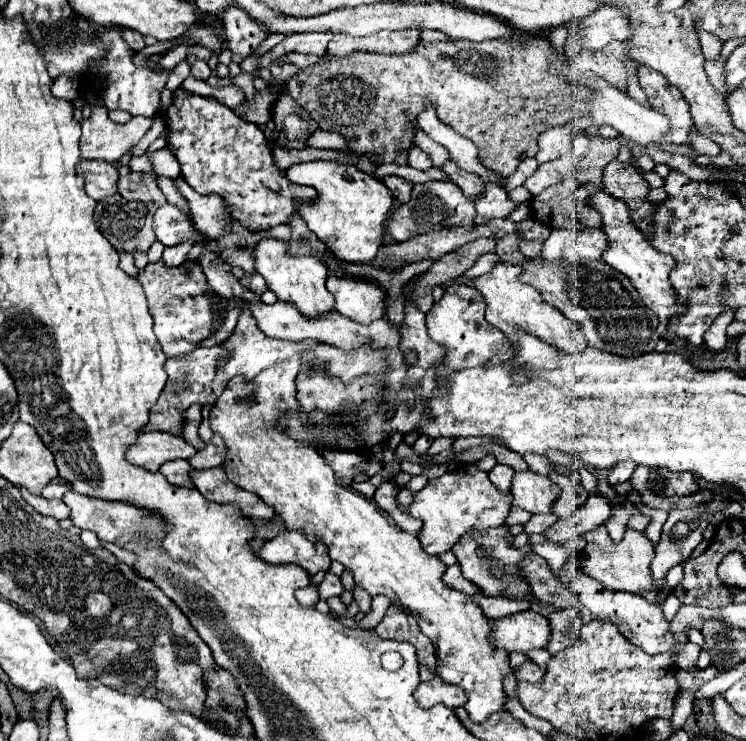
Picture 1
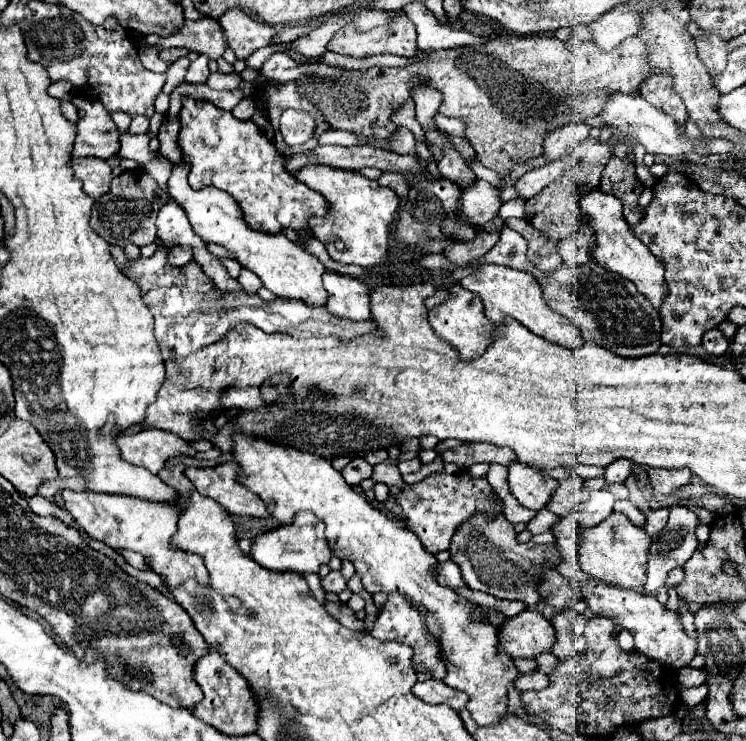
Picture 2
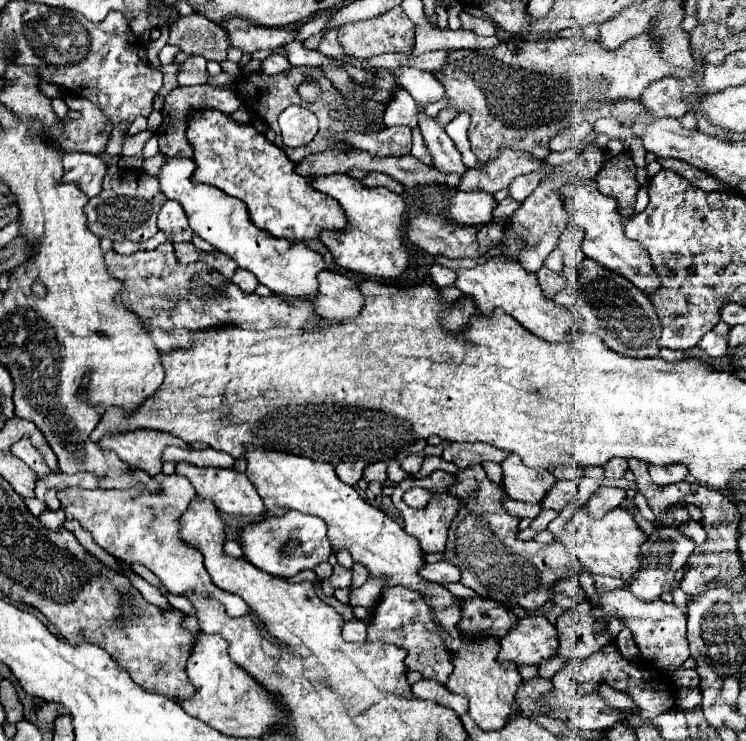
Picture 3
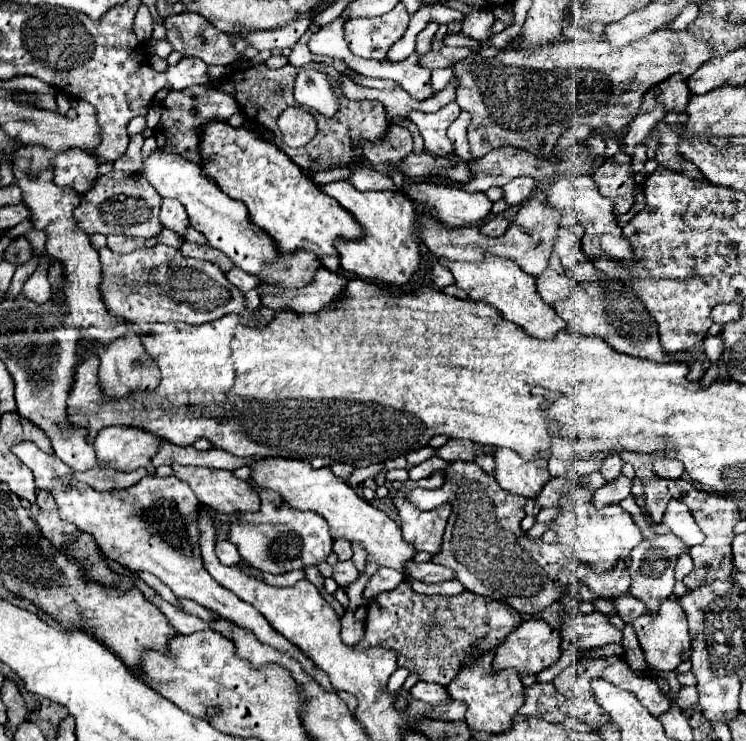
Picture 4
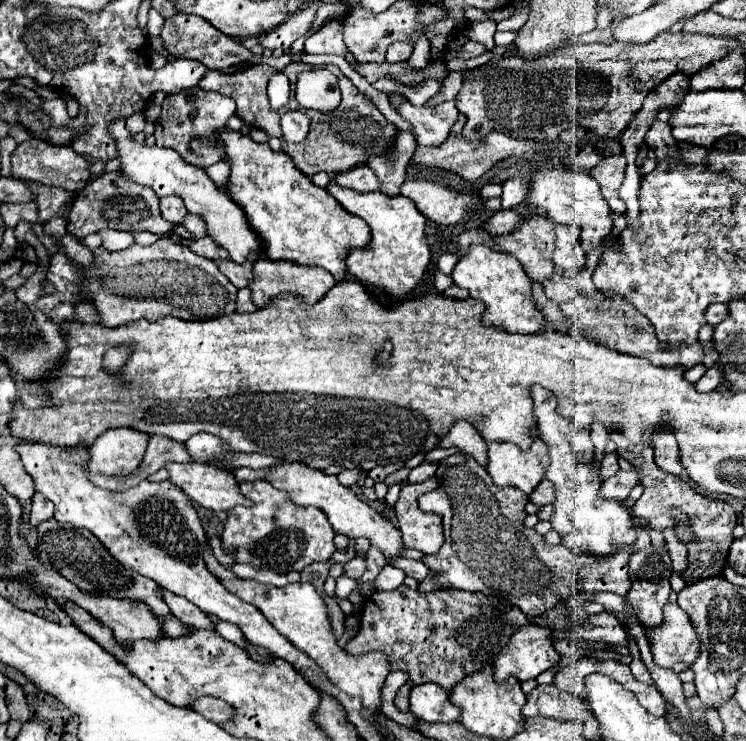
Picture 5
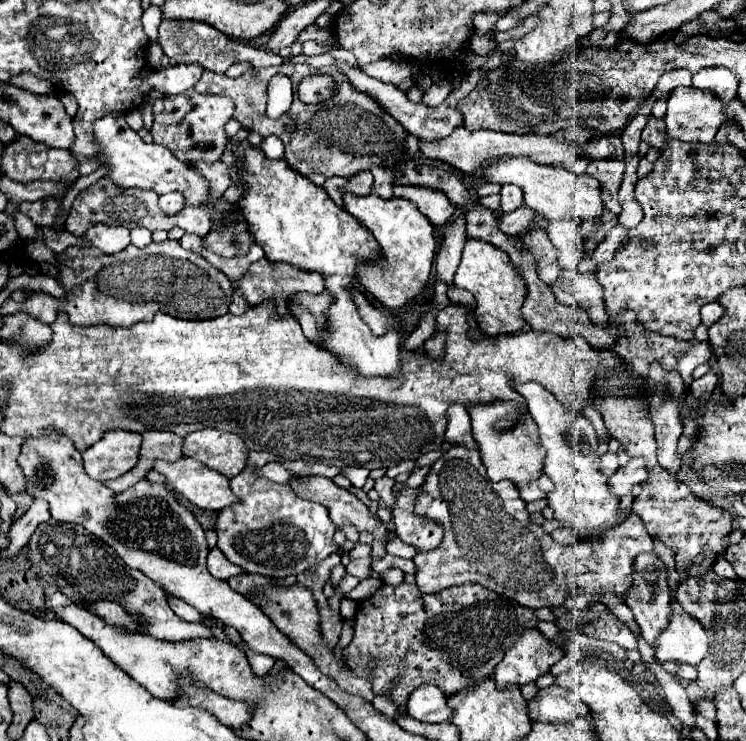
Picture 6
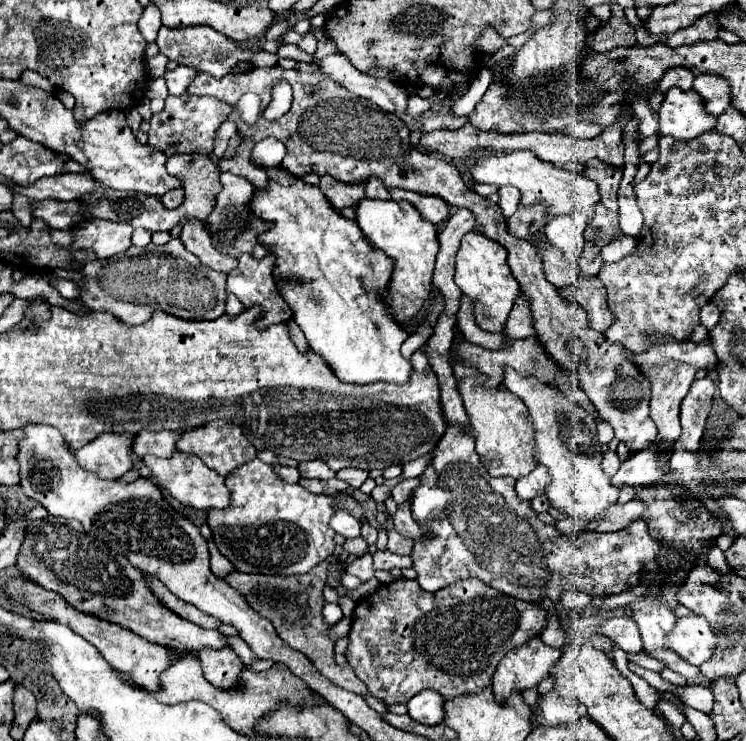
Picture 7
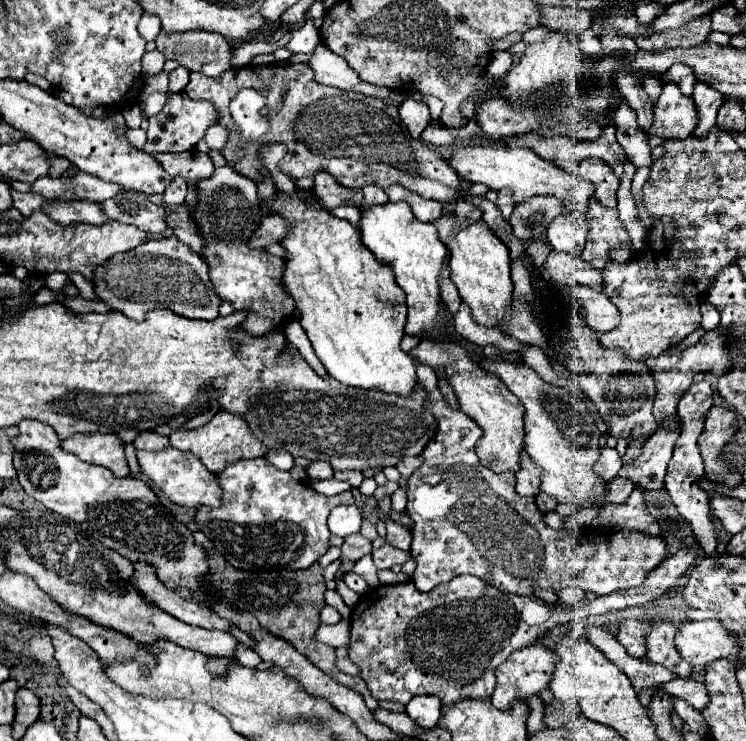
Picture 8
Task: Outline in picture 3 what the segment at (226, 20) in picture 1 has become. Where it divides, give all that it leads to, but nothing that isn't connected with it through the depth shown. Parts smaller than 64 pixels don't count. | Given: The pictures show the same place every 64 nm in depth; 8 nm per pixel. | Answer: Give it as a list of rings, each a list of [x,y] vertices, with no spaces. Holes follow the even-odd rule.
[[[230,18],[226,22],[226,32],[230,38],[230,44],[240,48],[242,52],[256,52],[256,50],[276,50],[284,44],[290,44],[296,40],[298,26],[288,28],[256,28],[246,26],[244,20]]]

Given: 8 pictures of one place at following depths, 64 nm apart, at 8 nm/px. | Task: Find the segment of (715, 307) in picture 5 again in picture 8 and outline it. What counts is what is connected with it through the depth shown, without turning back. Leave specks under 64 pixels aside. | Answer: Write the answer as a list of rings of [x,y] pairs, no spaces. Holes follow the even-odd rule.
[[[706,300],[700,302],[700,312],[702,312],[702,328],[704,330],[712,330],[718,328],[720,324],[720,314],[716,312],[716,308],[712,304],[708,304]]]

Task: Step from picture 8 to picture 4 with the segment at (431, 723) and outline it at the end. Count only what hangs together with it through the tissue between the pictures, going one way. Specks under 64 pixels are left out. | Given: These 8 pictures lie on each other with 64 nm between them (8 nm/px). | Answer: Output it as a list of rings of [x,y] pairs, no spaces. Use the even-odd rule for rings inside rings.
[[[418,682],[410,690],[414,700],[430,704],[430,718],[442,720],[442,722],[462,722],[464,720],[464,704],[458,700],[452,700],[444,686],[430,684],[430,682]]]

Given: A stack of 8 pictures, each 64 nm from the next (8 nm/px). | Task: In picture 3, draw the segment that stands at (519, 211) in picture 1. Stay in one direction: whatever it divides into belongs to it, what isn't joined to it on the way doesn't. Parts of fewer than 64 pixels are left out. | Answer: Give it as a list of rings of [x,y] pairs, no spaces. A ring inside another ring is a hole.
[[[504,198],[502,202],[498,202],[498,206],[494,208],[494,220],[506,220],[506,218],[510,218],[510,214],[518,208],[520,204],[516,202],[516,200],[512,200],[512,198]]]

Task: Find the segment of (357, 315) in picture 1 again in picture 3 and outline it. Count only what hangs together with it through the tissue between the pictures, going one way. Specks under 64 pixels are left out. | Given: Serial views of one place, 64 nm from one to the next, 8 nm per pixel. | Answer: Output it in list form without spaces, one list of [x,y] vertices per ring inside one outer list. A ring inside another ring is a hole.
[[[322,270],[318,274],[318,284],[320,288],[316,296],[300,298],[314,306],[316,316],[342,320],[342,316],[356,316],[356,312],[360,312],[362,300],[360,300],[360,292],[356,292],[354,280],[334,270]]]

